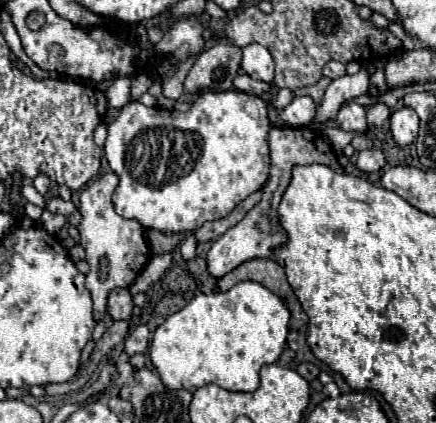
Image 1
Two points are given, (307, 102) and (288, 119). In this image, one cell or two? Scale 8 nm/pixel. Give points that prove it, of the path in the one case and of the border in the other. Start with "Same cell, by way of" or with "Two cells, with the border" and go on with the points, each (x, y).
Same cell, by way of (298, 121)

